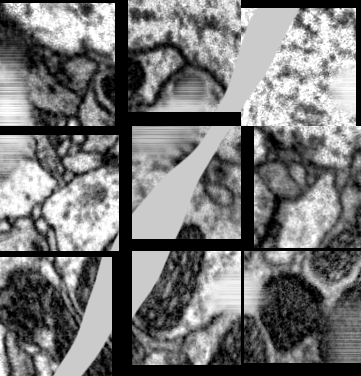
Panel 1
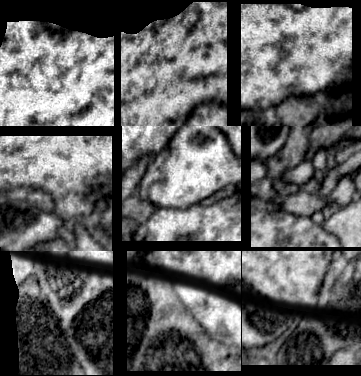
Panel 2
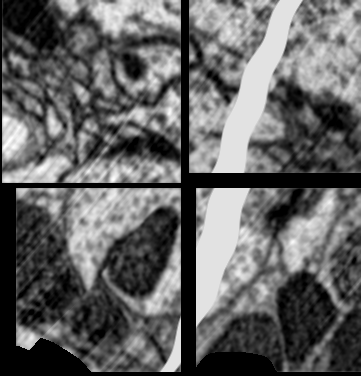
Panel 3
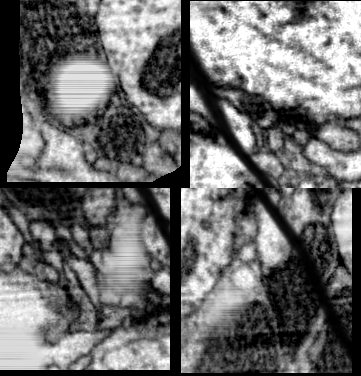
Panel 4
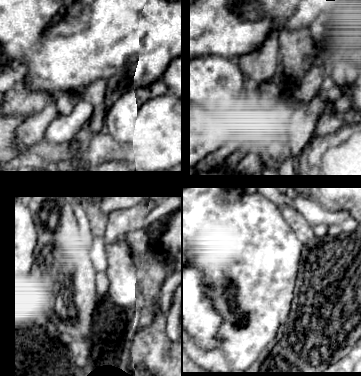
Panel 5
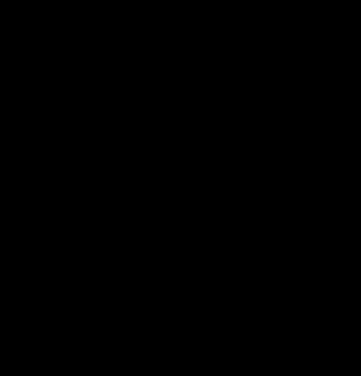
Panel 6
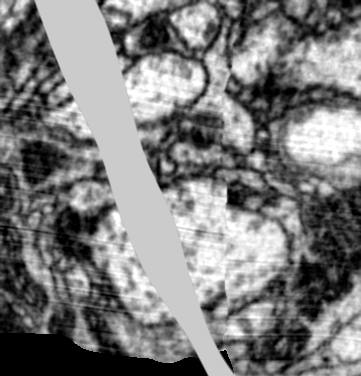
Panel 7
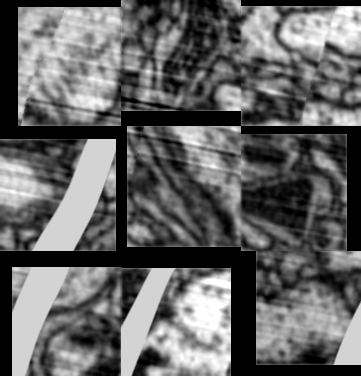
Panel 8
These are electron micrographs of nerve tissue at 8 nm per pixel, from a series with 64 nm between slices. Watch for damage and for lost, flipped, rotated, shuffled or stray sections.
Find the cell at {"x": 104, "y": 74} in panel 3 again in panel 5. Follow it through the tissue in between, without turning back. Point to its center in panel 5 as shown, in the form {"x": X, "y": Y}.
{"x": 260, "y": 65}

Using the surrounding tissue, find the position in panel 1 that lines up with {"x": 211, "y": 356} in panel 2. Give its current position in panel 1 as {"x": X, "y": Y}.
{"x": 210, "y": 347}

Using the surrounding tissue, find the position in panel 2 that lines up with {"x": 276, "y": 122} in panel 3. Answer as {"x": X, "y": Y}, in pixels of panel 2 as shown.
{"x": 158, "y": 184}

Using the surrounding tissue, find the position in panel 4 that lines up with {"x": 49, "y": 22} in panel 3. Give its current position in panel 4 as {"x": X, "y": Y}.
{"x": 71, "y": 197}

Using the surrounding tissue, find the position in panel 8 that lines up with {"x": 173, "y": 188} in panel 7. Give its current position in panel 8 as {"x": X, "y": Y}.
{"x": 327, "y": 120}

